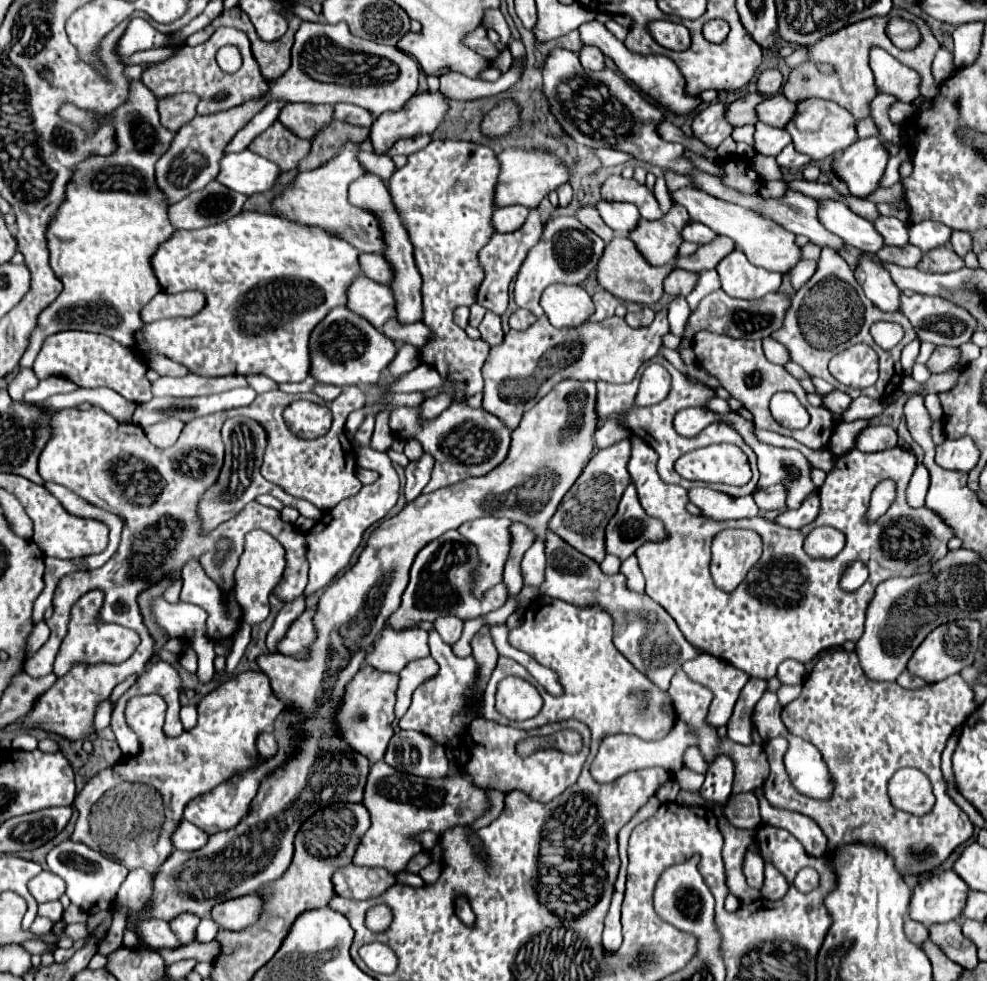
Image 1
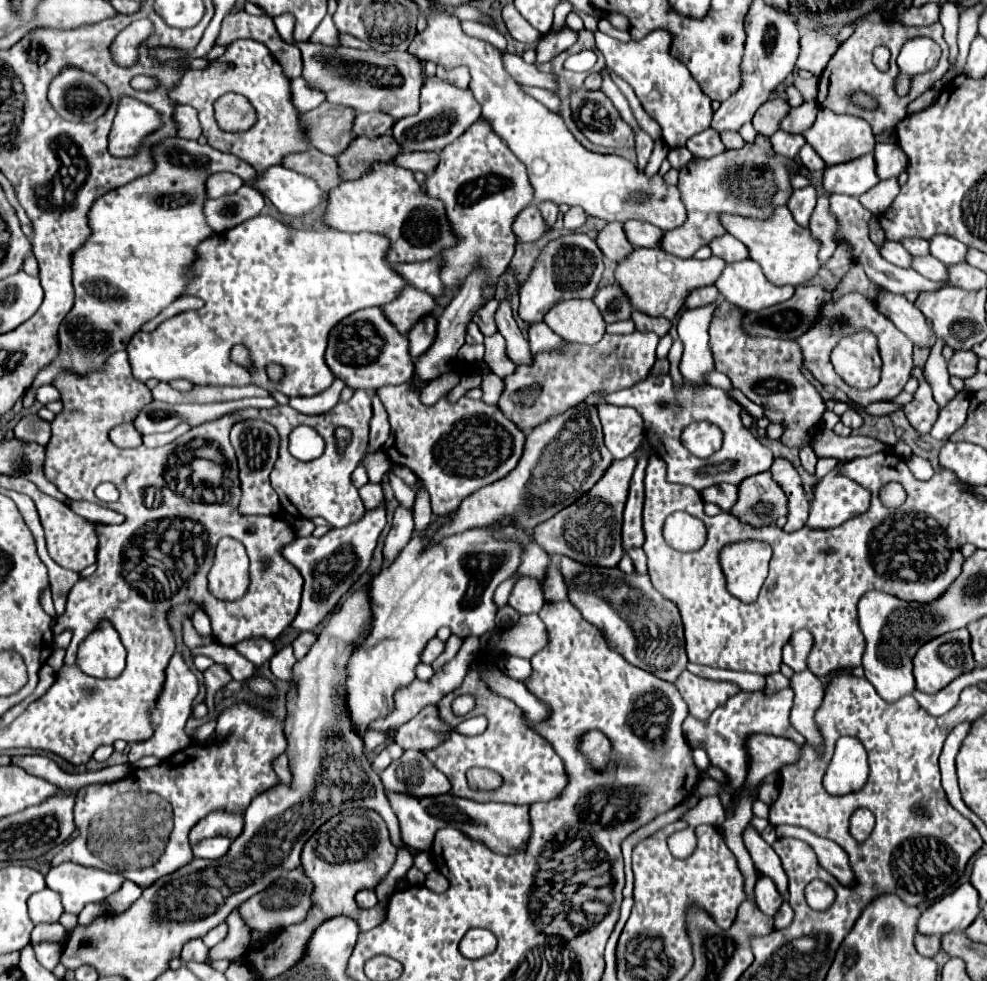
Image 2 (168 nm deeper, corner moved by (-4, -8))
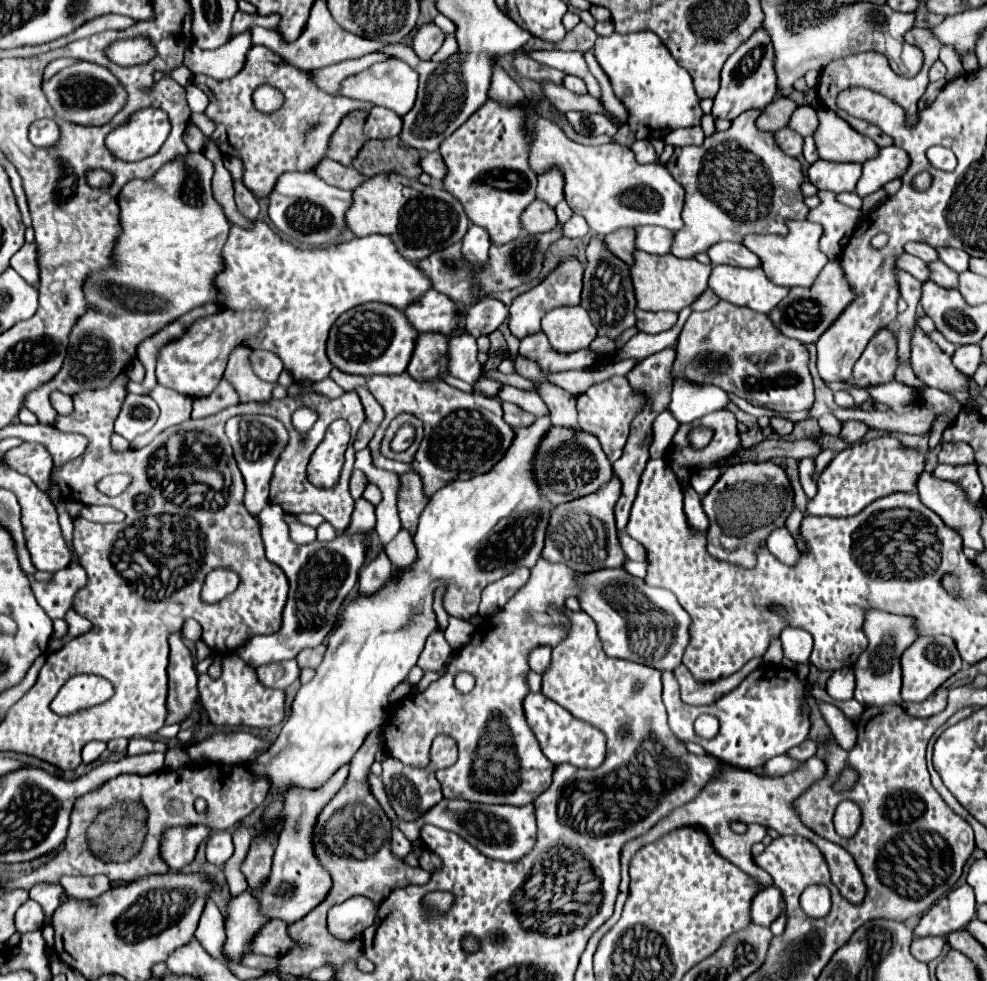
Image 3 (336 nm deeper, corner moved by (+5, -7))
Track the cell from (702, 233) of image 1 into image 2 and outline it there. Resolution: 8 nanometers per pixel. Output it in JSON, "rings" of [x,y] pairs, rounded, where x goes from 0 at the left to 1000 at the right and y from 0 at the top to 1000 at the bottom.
{"rings":[[[732,240],[732,242],[725,242],[721,248],[719,248],[719,254],[725,262],[734,264],[736,268],[746,268],[746,266],[754,266],[754,264],[760,264],[760,258],[756,254],[754,248],[750,248],[746,242],[742,240]]]}

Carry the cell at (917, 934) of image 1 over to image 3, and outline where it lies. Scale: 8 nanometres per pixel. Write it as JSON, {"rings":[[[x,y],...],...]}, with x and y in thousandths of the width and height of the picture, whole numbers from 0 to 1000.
{"rings":[[[927,954],[923,962],[923,972],[933,981],[943,981],[953,972],[955,962],[957,962],[957,956],[945,956],[945,954],[929,956]]]}

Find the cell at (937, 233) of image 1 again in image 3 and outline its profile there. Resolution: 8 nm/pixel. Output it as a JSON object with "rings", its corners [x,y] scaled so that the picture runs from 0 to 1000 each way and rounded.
{"rings":[[[949,253],[949,259],[968,277],[976,277],[982,271],[982,261],[976,255],[970,255],[970,253]]]}

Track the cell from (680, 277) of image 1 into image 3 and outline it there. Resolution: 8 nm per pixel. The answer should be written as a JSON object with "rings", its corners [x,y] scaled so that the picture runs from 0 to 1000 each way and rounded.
{"rings":[[[714,296],[702,310],[700,310],[700,316],[716,316],[720,312],[724,312],[728,308],[728,302],[722,298],[722,296]]]}

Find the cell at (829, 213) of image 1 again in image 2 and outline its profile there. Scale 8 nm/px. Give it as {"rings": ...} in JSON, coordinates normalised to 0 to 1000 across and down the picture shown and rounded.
{"rings":[[[898,246],[896,252],[892,254],[894,256],[894,262],[910,272],[916,272],[920,274],[922,272],[922,266],[924,266],[924,260],[912,250],[912,248],[904,248],[904,246]]]}

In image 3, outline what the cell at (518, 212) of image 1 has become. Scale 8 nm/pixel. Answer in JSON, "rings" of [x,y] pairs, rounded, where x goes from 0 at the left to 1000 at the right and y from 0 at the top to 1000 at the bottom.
{"rings":[[[546,204],[538,206],[536,212],[532,212],[532,216],[528,218],[528,230],[536,239],[556,236],[560,234],[562,228],[564,228],[564,220],[560,212],[556,212],[552,206],[546,206]]]}

